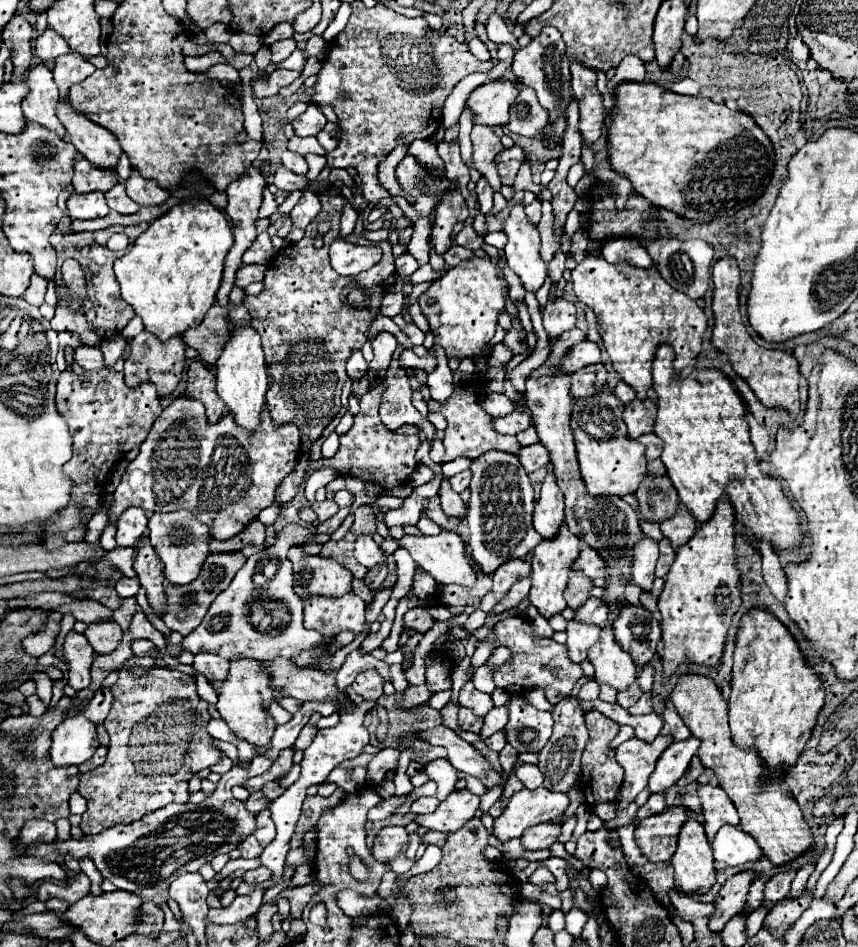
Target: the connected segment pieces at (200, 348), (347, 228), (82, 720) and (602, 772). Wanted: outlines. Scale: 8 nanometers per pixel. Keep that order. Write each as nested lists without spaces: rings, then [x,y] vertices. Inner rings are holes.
[[[214,305],[200,327],[188,329],[182,339],[186,345],[194,347],[200,353],[200,359],[204,363],[216,363],[220,357],[226,341],[228,341],[228,331],[230,331],[230,321],[228,321],[228,309]]]
[[[346,201],[344,209],[342,209],[342,215],[340,215],[340,235],[342,237],[346,237],[354,231],[354,221],[356,221],[356,211],[350,205],[350,201]]]
[[[76,713],[66,717],[52,733],[52,749],[50,759],[54,765],[80,765],[88,761],[98,749],[96,725],[84,717],[84,713]]]
[[[598,711],[584,713],[584,719],[586,719],[590,739],[588,739],[584,755],[582,755],[580,789],[582,789],[584,797],[586,797],[586,803],[592,809],[592,813],[596,813],[602,821],[610,821],[610,819],[616,817],[616,799],[618,799],[620,783],[622,783],[622,775],[624,775],[624,769],[616,763],[614,749],[610,747],[610,741],[616,737],[620,727],[616,723],[612,723],[608,717],[600,715]]]

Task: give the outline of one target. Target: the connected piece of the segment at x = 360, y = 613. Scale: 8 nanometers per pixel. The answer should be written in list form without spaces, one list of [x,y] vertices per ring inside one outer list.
[[[348,593],[348,595],[338,597],[338,599],[310,597],[304,601],[304,627],[316,629],[322,635],[338,635],[344,629],[350,629],[358,635],[364,627],[364,609],[366,609],[366,603],[356,593]]]

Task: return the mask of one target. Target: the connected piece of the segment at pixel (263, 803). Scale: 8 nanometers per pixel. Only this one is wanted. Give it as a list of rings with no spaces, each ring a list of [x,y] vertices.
[[[254,791],[254,793],[250,793],[250,797],[244,801],[244,807],[248,807],[250,813],[256,813],[256,811],[260,811],[260,809],[264,809],[264,807],[270,807],[270,801],[268,801],[260,791]]]

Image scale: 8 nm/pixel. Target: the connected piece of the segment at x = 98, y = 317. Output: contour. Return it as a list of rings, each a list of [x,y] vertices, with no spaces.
[[[140,223],[140,225],[134,225],[134,227],[116,225],[116,227],[100,229],[100,231],[82,231],[82,233],[64,235],[60,243],[56,243],[54,237],[52,237],[52,247],[58,251],[58,263],[62,265],[64,259],[72,257],[72,259],[76,259],[76,261],[82,265],[82,269],[84,269],[84,273],[86,273],[86,277],[88,277],[90,297],[92,297],[92,301],[94,301],[96,307],[92,307],[92,309],[86,311],[84,315],[86,315],[88,323],[92,323],[92,329],[96,331],[96,335],[100,335],[102,339],[112,337],[112,335],[118,335],[118,333],[126,327],[126,323],[134,317],[132,307],[128,307],[128,305],[124,303],[124,299],[120,299],[120,289],[118,289],[118,283],[116,283],[116,275],[114,275],[114,271],[112,271],[112,263],[114,263],[114,259],[116,259],[118,255],[116,255],[116,251],[110,251],[110,249],[104,245],[104,241],[108,241],[108,237],[110,237],[112,233],[116,233],[116,231],[124,231],[124,233],[130,237],[130,241],[134,241],[146,227],[148,227],[148,223]]]

